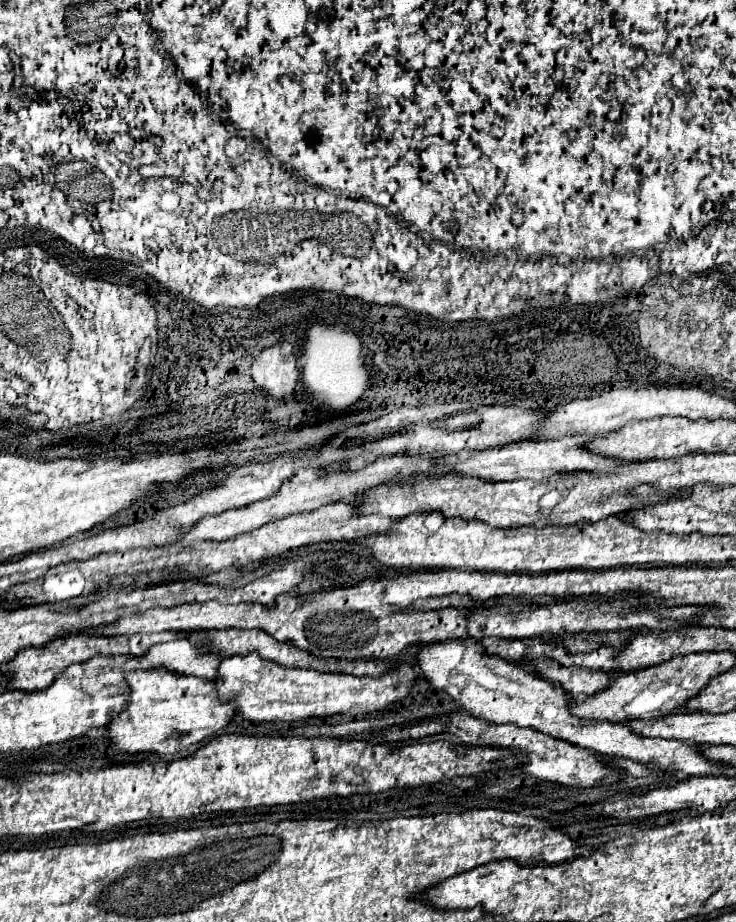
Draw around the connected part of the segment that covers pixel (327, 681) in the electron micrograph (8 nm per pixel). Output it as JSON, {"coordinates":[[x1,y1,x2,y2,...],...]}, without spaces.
{"coordinates":[[248,652,244,656,226,656,222,658,218,670,216,670,216,692,218,698,226,704,234,704,236,714,242,714,246,720,252,722,294,722,310,716,326,716,336,712,346,712,350,716,362,718,366,714,382,710,386,704,400,700,408,694,410,686,416,680,414,668,406,668,404,664,396,672,388,672,388,676,380,678,368,678,368,676,350,676,340,672,318,672,318,670,302,670,302,668,288,668,282,664,276,664,272,660,264,660,258,652]]}

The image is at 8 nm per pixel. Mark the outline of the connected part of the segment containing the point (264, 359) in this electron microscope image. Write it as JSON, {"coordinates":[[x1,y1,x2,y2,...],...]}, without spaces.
{"coordinates":[[278,346,262,350,252,364,254,386,274,400,290,400,298,382,298,366,294,354,284,354]]}

